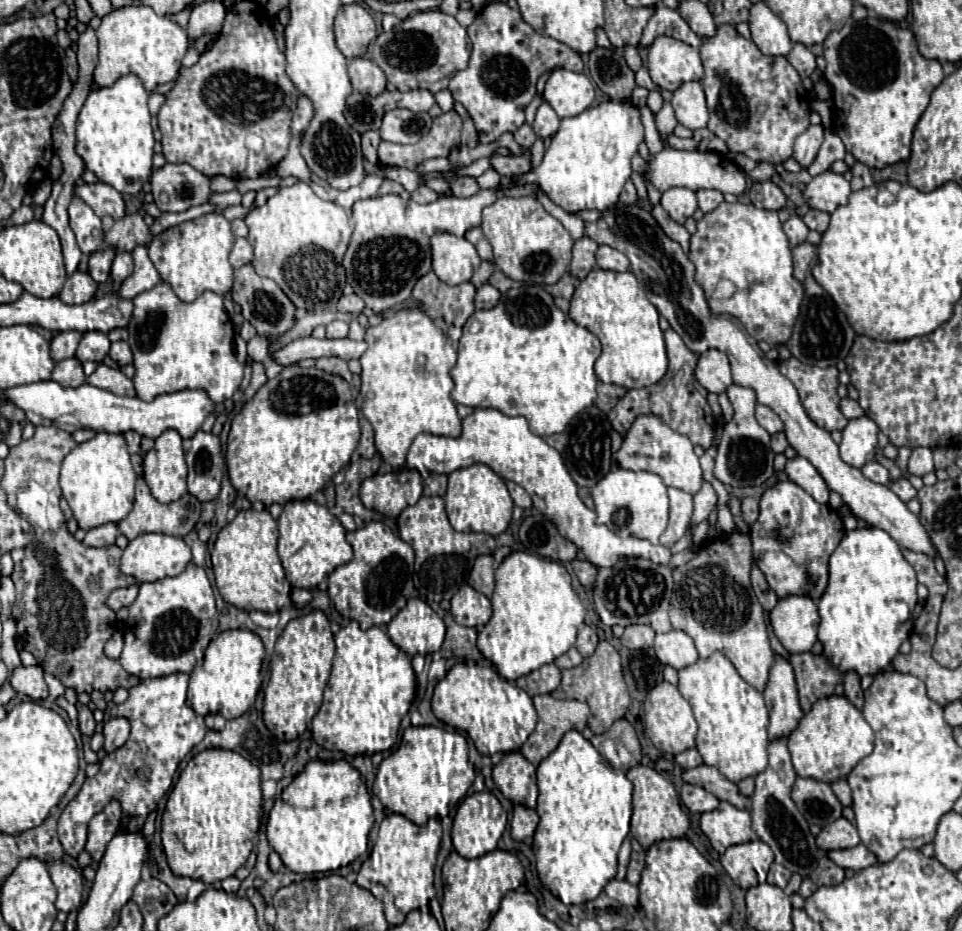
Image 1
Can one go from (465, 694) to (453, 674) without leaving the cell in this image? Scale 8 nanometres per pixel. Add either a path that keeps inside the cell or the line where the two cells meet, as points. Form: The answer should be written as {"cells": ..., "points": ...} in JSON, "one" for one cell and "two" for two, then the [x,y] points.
{"cells":"one","points":[[464,679]]}

